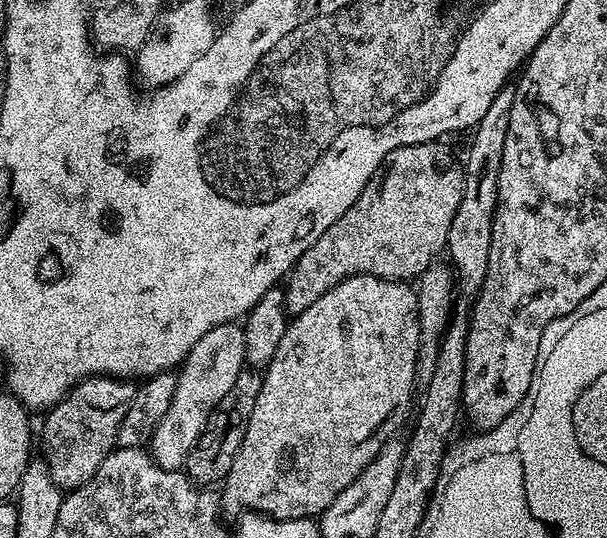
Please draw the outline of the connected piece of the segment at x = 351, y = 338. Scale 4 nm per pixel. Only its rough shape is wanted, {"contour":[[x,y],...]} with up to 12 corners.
{"contour":[[412,284],[292,318],[220,490],[316,518],[410,416]]}

